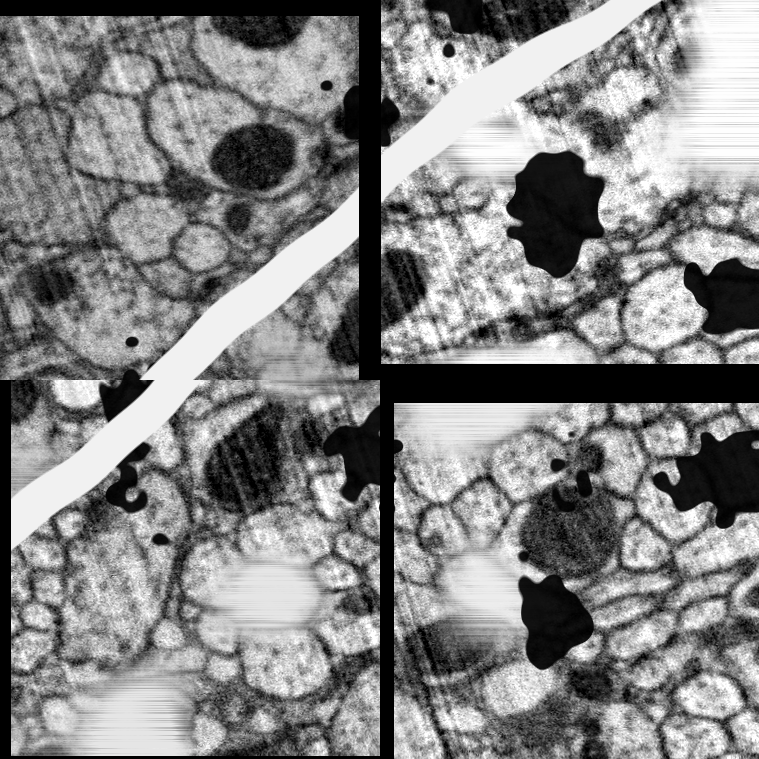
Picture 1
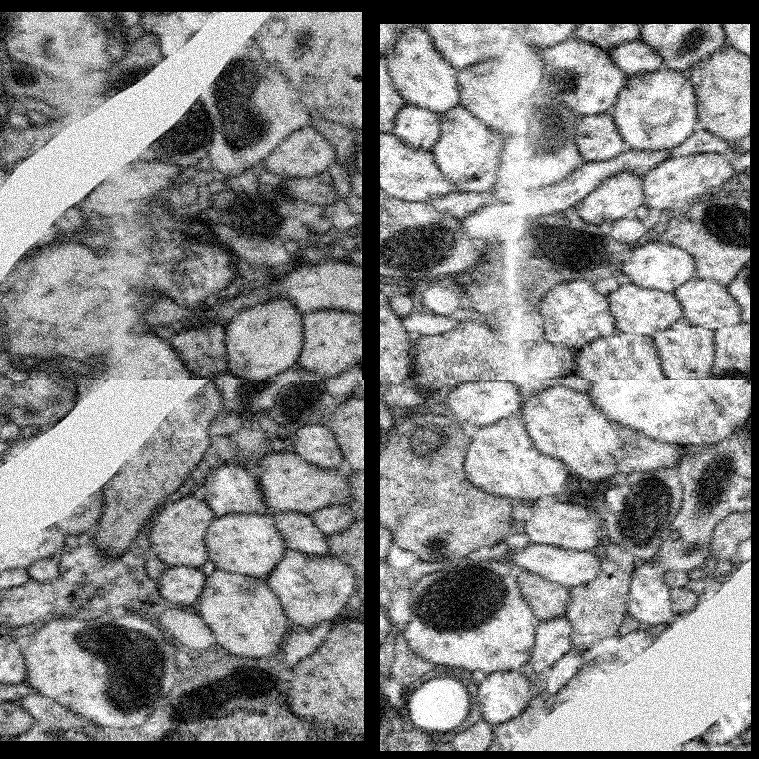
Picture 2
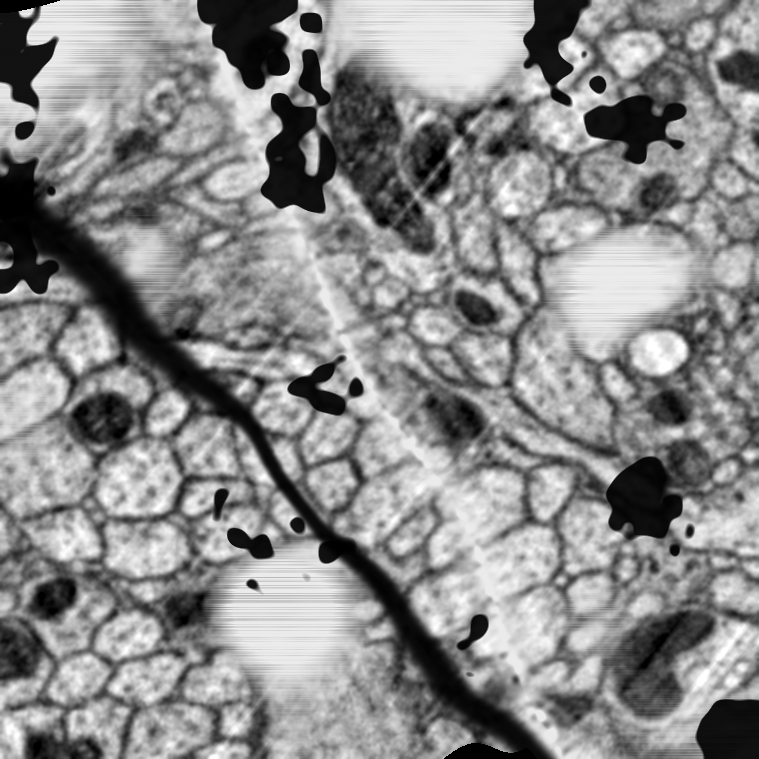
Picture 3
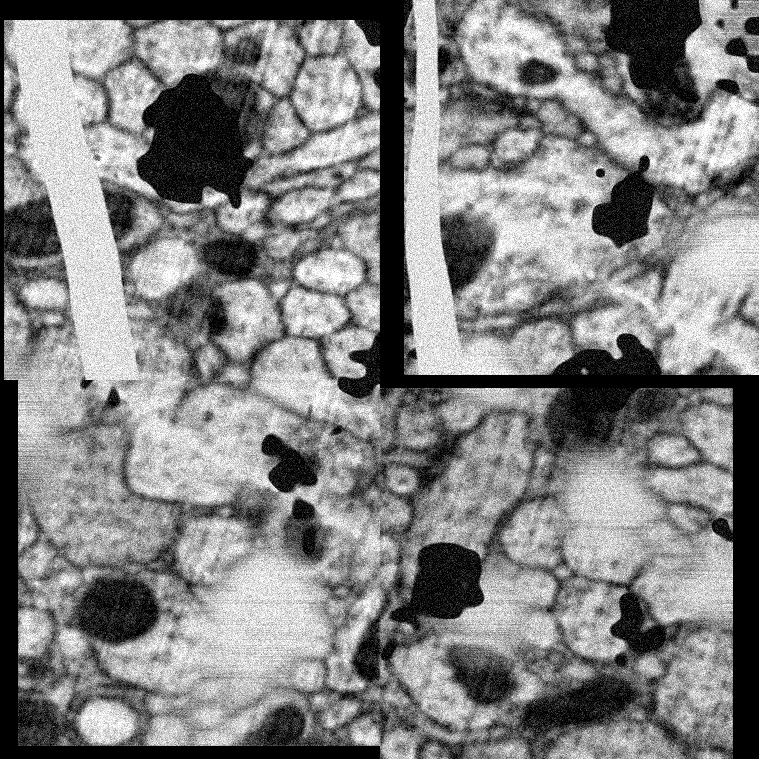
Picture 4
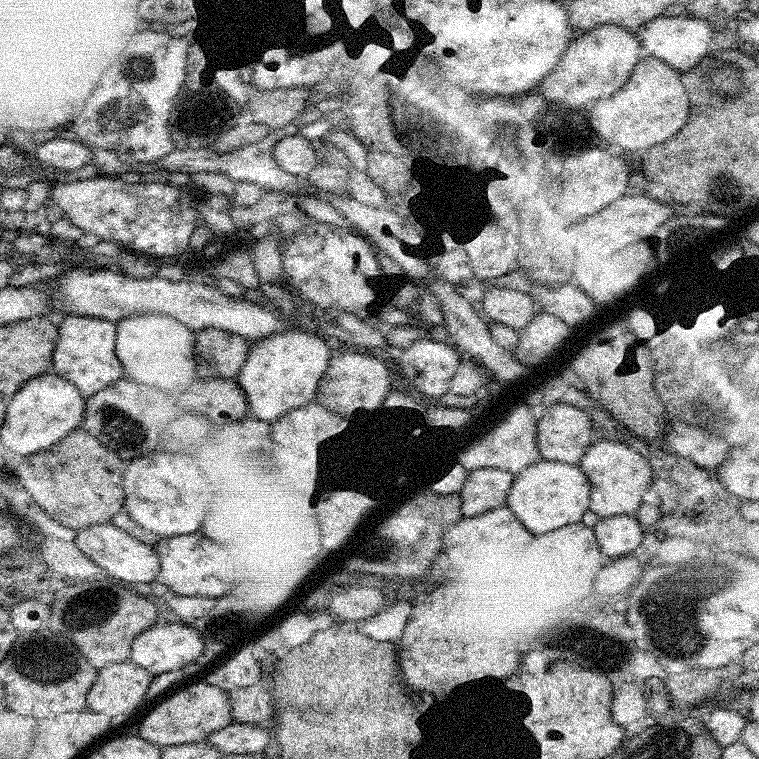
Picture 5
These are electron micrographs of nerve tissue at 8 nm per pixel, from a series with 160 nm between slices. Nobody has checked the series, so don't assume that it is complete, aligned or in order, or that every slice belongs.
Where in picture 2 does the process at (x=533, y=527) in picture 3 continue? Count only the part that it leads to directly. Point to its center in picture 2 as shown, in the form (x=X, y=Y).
(x=248, y=544)

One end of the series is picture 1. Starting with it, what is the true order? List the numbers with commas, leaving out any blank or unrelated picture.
1, 4, 2, 5, 3

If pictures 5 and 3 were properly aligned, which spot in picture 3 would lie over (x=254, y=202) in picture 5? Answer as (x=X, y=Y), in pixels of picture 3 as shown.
(x=179, y=238)

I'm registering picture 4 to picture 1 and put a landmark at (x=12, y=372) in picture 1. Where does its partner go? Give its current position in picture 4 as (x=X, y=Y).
(x=74, y=692)

